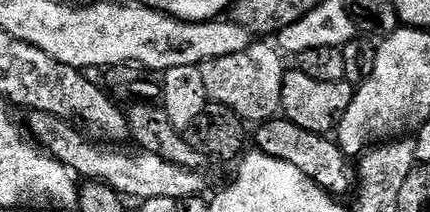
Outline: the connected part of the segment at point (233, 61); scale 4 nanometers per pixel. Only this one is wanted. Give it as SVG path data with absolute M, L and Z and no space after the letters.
M252 43L245 51L237 51L237 55L225 55L225 59L213 59L199 66L201 75L205 78L208 98L216 105L229 107L229 111L233 111L247 123L272 120L283 107L281 87L285 72L282 61L284 58L274 44L259 44L263 45Z

